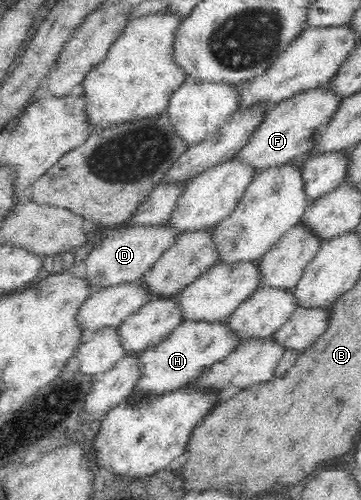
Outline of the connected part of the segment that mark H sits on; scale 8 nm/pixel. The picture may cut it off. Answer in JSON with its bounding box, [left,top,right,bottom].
[128,321,240,397]

